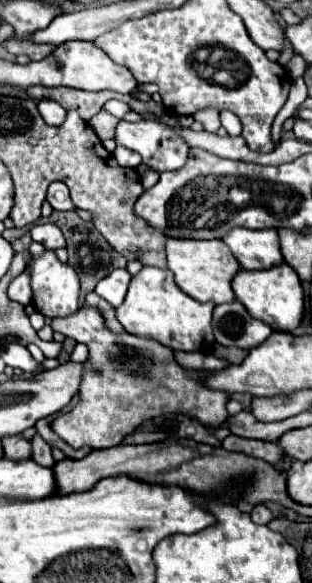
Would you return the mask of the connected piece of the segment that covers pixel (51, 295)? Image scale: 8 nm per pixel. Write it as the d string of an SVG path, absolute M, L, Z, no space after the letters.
M43 251L41 255L29 255L29 277L33 291L33 307L49 319L67 317L79 309L79 277L69 265L61 263L55 251Z

